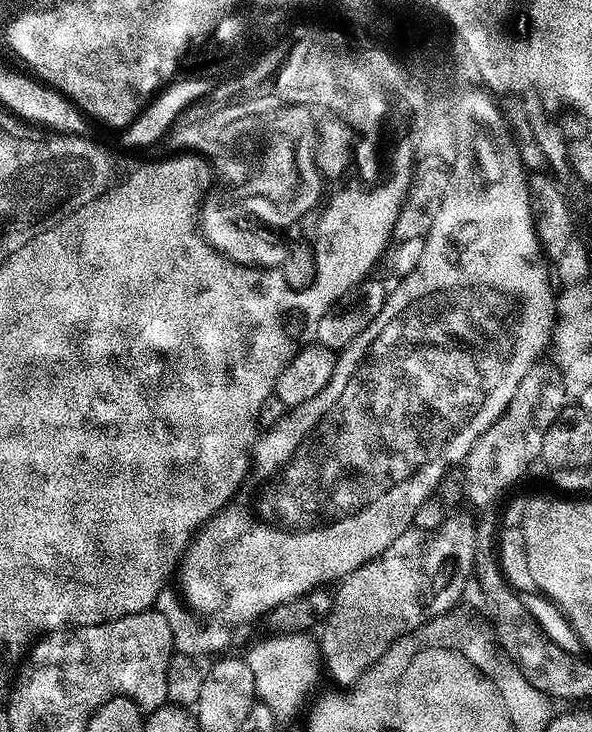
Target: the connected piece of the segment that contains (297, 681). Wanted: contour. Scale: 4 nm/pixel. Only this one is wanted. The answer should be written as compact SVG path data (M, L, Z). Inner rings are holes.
M268 634L265 640L258 641L246 653L246 659L250 671L254 673L254 690L259 701L277 714L284 714L288 704L298 703L312 678L312 672L308 669L312 656L314 660L314 640L308 634Z

